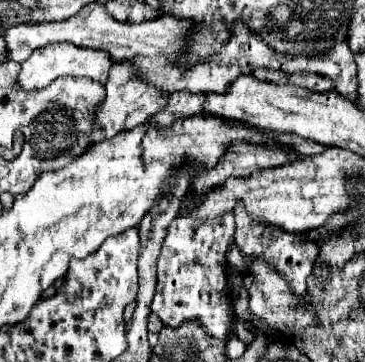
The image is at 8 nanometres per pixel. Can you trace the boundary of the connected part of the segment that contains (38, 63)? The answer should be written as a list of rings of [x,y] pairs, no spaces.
[[[56,42],[54,46],[42,46],[42,48],[34,50],[34,54],[22,62],[18,84],[26,90],[44,88],[52,80],[56,80],[64,74],[66,76],[86,76],[86,78],[92,78],[92,80],[98,80],[100,84],[104,84],[108,80],[112,64],[114,62],[112,62],[110,54],[102,54],[102,50],[82,50],[78,46],[70,46],[68,42],[62,42],[62,44]]]

